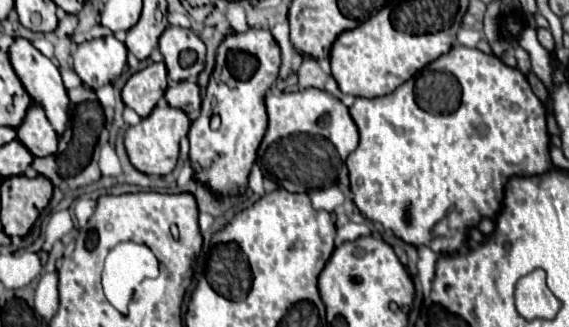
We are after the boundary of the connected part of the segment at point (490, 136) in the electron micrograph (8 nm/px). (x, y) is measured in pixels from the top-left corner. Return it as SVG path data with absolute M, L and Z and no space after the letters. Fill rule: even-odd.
M453 44L449 54L443 54L441 58L433 60L417 76L413 76L405 84L401 84L391 94L385 94L385 96L379 96L379 98L355 98L355 102L349 108L349 112L351 112L351 118L355 120L355 124L359 128L359 134L361 134L359 146L347 158L347 168L349 168L349 178L351 178L351 192L355 194L353 196L355 206L359 208L359 212L365 218L369 218L375 224L381 224L385 230L391 230L403 242L413 244L413 246L429 246L437 254L457 252L465 244L469 228L477 226L483 216L487 216L487 218L495 218L497 216L497 212L501 210L503 186L505 186L509 176L513 176L513 174L517 174L517 176L533 176L533 174L547 172L551 168L551 158L549 158L549 150L547 150L549 148L549 134L547 134L547 126L545 126L545 110L543 110L543 104L539 102L539 98L533 94L527 78L517 68L509 68L497 56L485 54L485 52L477 50L477 48L467 48L467 46L461 46L461 44ZM451 80L459 82L461 94L457 94L457 90L455 90L457 84L451 82Z

